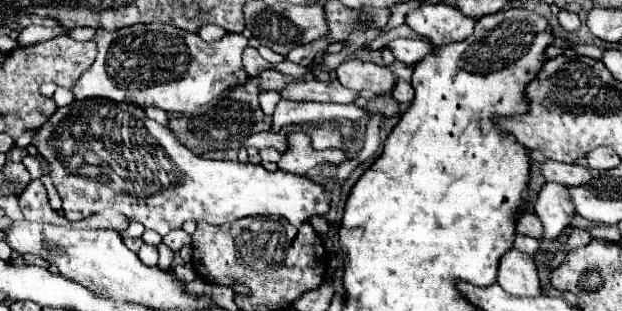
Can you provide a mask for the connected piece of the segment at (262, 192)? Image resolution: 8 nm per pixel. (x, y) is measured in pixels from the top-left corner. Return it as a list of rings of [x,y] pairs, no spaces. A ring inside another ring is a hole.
[[[102,98],[72,102],[70,106],[58,108],[36,130],[32,144],[38,148],[40,156],[50,162],[50,176],[62,198],[62,210],[68,220],[82,220],[98,210],[114,208],[128,220],[142,222],[146,228],[166,236],[170,230],[182,228],[186,220],[224,224],[246,216],[280,216],[298,226],[308,222],[312,216],[326,216],[330,210],[330,192],[326,186],[306,176],[296,176],[282,170],[268,172],[256,164],[204,160],[184,148],[166,126],[156,122],[146,124],[126,106],[118,106],[116,102]]]

